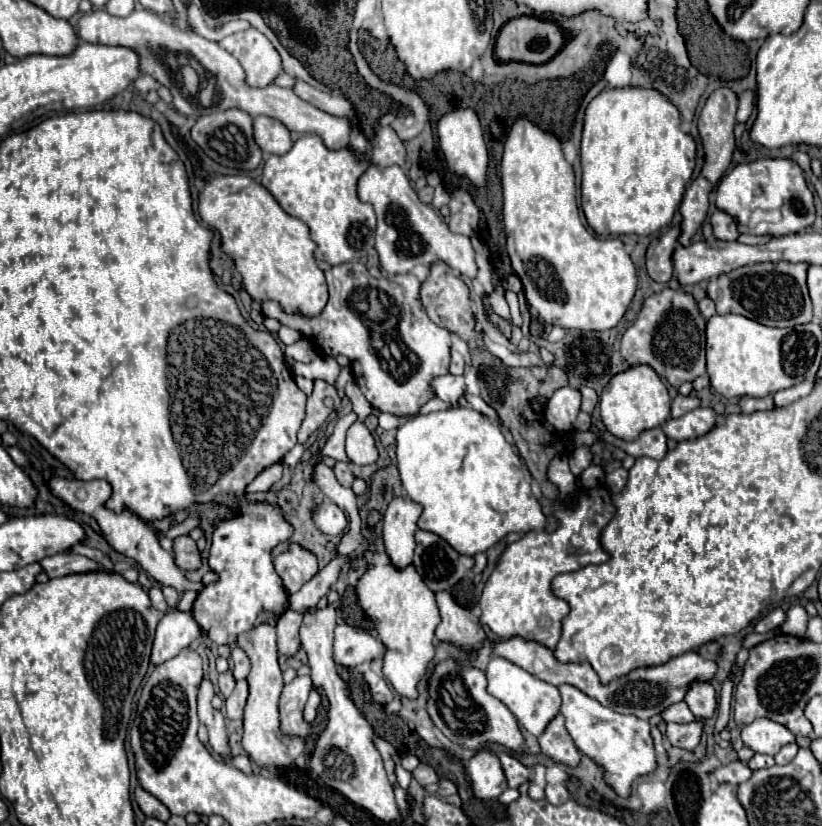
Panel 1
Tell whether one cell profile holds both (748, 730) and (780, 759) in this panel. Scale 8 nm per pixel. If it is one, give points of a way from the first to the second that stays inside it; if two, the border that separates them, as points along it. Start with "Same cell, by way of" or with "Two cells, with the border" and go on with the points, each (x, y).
Two cells, with the border (774, 756), (781, 750), (781, 747), (787, 746), (789, 743), (795, 742)

